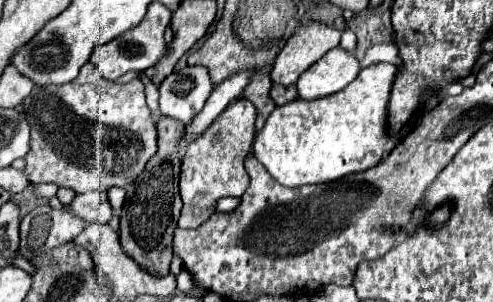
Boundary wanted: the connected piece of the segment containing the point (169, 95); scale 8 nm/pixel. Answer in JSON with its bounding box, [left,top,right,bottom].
[160,65,212,123]

